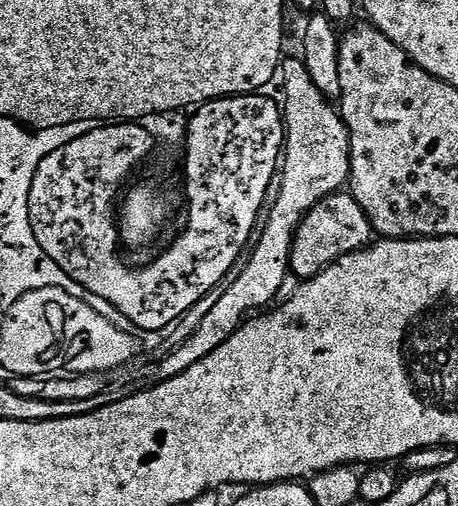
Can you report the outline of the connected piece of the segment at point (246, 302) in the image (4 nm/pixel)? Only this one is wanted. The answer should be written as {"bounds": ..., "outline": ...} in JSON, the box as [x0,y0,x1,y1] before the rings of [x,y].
{"bounds":[195,58,350,338],"outline":[[[285,58],[282,63],[282,79],[283,75],[282,118],[286,134],[282,148],[282,170],[278,175],[280,192],[277,193],[276,200],[274,195],[267,208],[260,231],[262,238],[255,246],[254,254],[250,255],[252,267],[238,276],[240,285],[225,286],[215,296],[216,304],[209,309],[208,315],[201,317],[200,324],[195,325],[195,335],[225,335],[229,338],[245,322],[249,313],[267,308],[273,302],[271,299],[283,289],[284,278],[289,278],[292,239],[296,235],[296,226],[306,217],[306,213],[310,213],[319,199],[337,194],[348,182],[350,137],[344,118],[318,89],[318,85],[310,81],[310,73],[303,58]]]}

